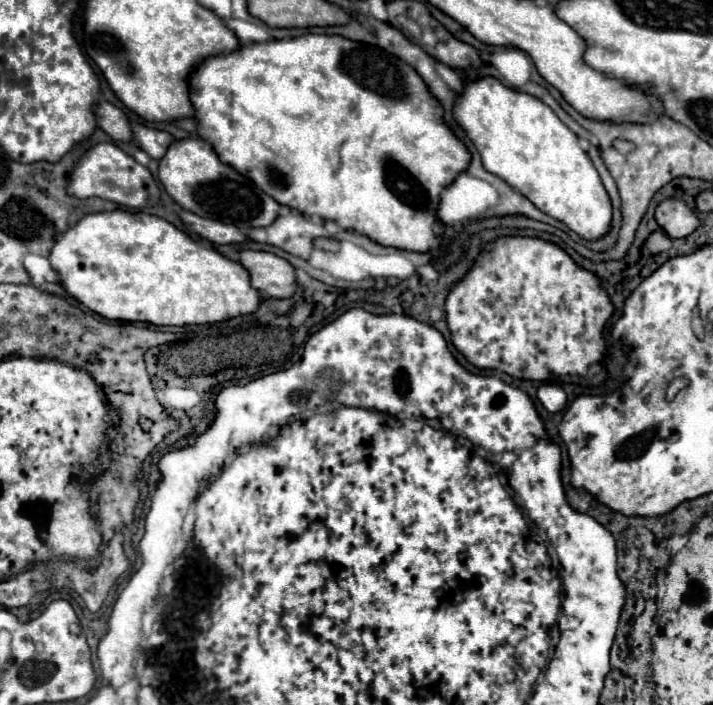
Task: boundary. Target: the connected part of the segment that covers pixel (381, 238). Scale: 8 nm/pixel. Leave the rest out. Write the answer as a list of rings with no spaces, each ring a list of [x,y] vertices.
[[[305,34],[291,40],[273,40],[263,44],[241,46],[237,52],[231,52],[227,56],[211,56],[203,60],[191,74],[189,86],[191,86],[191,102],[195,106],[195,118],[199,122],[199,136],[211,142],[211,146],[225,164],[233,166],[237,172],[253,180],[257,188],[267,192],[279,204],[299,210],[305,216],[315,214],[323,220],[333,220],[341,228],[359,232],[381,246],[393,246],[421,254],[437,250],[441,246],[441,236],[435,232],[435,226],[441,226],[441,220],[437,216],[441,192],[453,184],[455,176],[467,170],[467,164],[471,164],[471,152],[445,124],[439,100],[435,100],[431,92],[427,92],[427,86],[423,84],[423,80],[419,80],[415,68],[403,64],[403,60],[399,60],[397,56],[391,56],[389,52],[383,52],[377,46],[353,42],[343,36]]]

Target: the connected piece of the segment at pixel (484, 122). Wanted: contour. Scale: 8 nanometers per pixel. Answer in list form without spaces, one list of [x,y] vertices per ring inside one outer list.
[[[481,78],[465,84],[465,90],[459,94],[453,108],[453,116],[477,146],[487,172],[495,172],[495,176],[507,180],[511,188],[527,196],[541,212],[563,222],[585,240],[599,240],[599,236],[611,228],[611,200],[595,172],[595,166],[591,164],[591,158],[581,150],[575,132],[571,132],[547,104],[535,96],[505,88],[495,78]]]

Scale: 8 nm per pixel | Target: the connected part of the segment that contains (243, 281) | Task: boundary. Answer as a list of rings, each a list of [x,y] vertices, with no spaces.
[[[113,210],[89,214],[79,220],[75,228],[57,236],[49,260],[59,272],[67,292],[89,310],[109,320],[149,322],[155,326],[213,324],[253,314],[263,302],[261,292],[251,288],[251,276],[247,276],[247,270],[239,262],[225,258],[217,250],[205,248],[201,242],[189,238],[187,232],[145,212],[131,214],[125,210]]]

